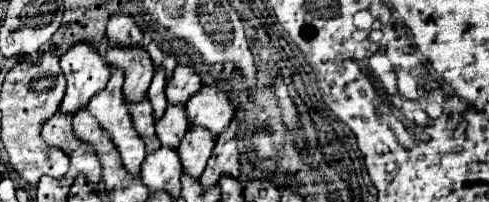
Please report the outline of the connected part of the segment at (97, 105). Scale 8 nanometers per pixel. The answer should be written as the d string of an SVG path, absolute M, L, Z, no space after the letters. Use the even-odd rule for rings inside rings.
M119 72L111 74L111 80L107 82L107 88L103 92L99 92L99 96L91 98L91 104L87 106L89 114L97 120L99 128L113 140L125 170L131 176L139 176L139 168L141 162L145 160L145 148L143 148L143 140L139 140L139 136L135 136L135 128L131 128L131 118L127 116L127 104L123 104L123 76L119 76Z

